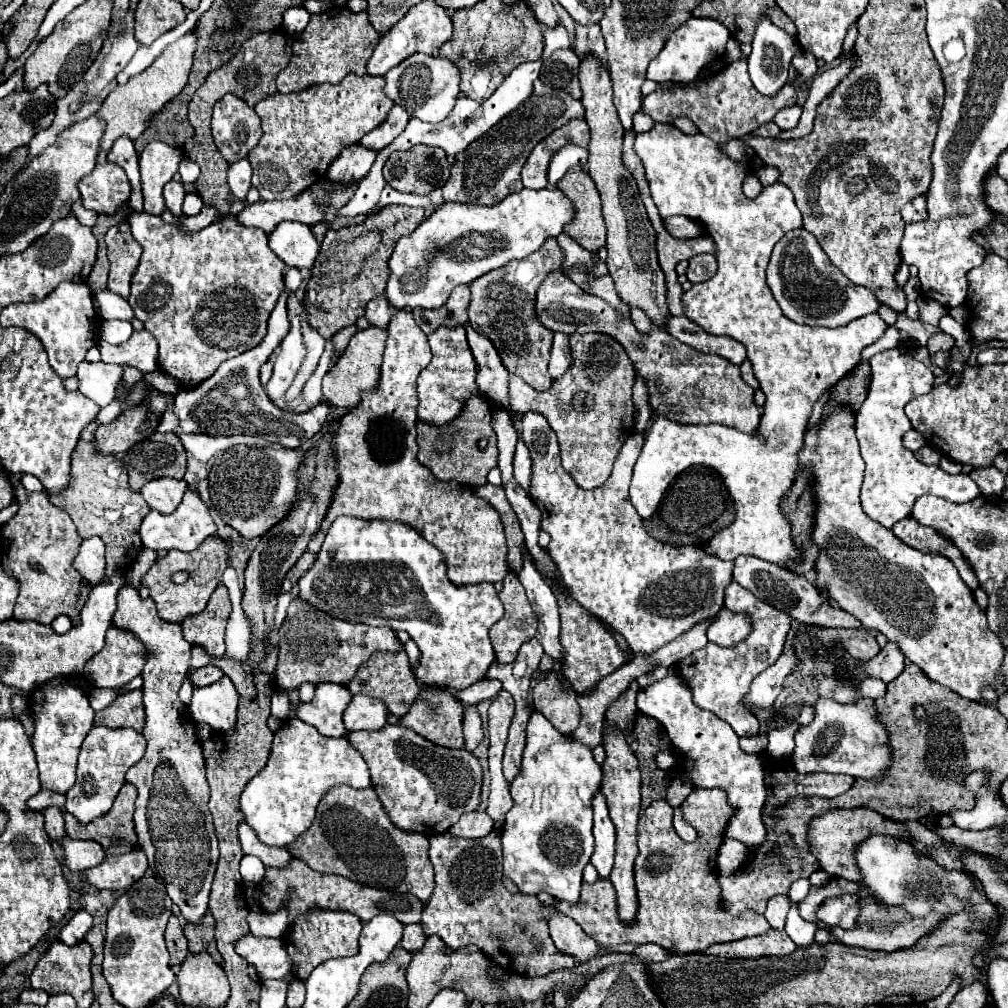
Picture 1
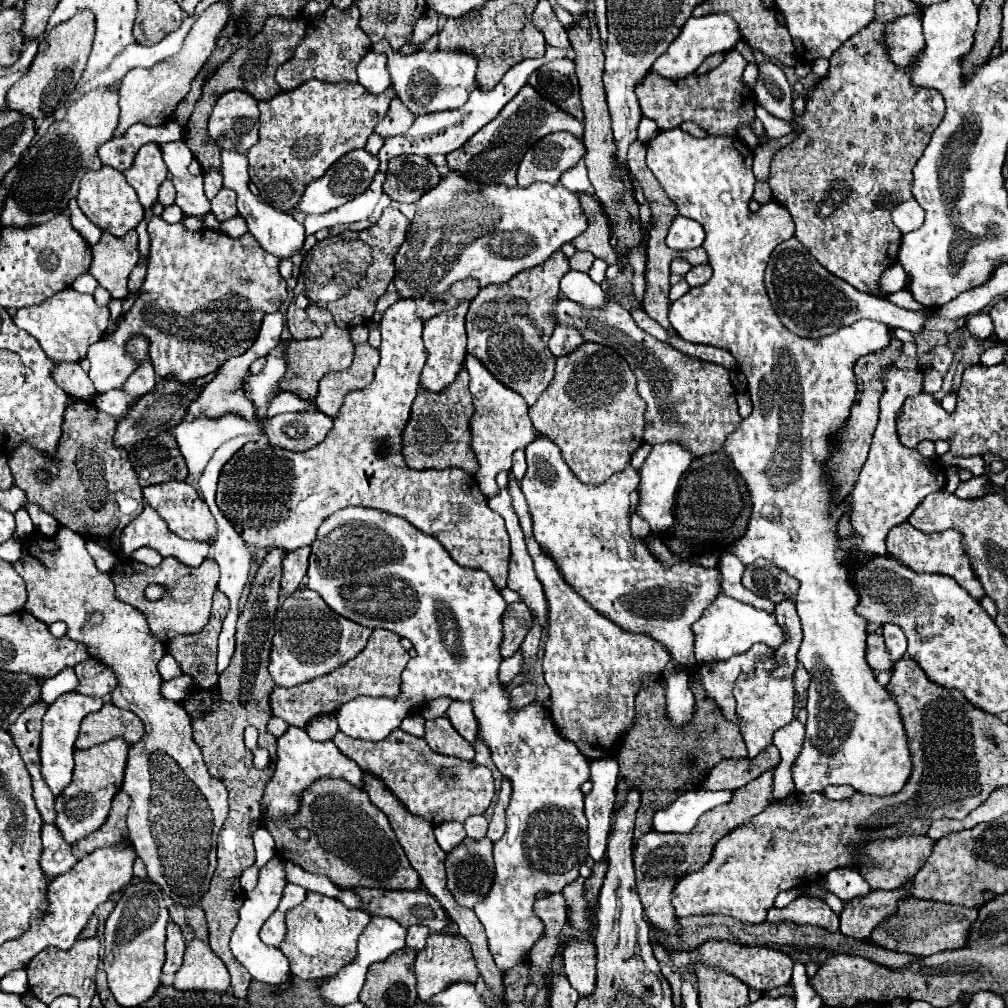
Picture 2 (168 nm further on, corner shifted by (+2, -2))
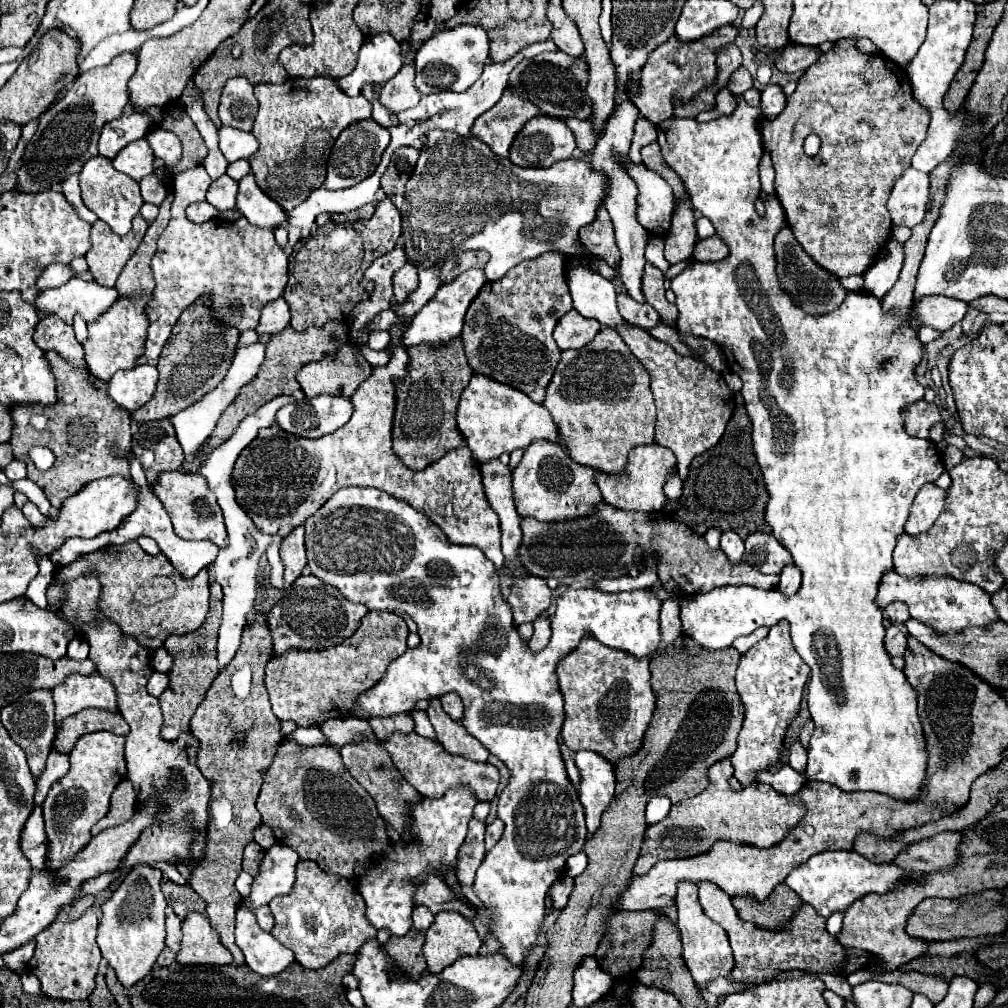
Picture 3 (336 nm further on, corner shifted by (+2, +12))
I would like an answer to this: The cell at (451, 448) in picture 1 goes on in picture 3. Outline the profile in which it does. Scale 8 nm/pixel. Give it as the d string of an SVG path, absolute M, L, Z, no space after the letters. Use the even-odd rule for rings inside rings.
M460 337L458 341L452 341L452 345L446 345L444 349L428 349L428 345L414 345L408 347L408 353L410 353L410 373L406 379L396 383L396 415L394 415L394 431L392 431L394 437L392 449L394 453L398 453L404 465L412 469L424 469L426 465L438 461L444 453L466 445L456 425L456 411L458 411L462 389L468 385L474 371L468 365Z

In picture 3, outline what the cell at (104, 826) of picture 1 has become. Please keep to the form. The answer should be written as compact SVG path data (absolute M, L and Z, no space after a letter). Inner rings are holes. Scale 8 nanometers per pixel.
M128 779L120 781L112 793L110 799L110 809L106 813L106 817L102 817L94 827L92 827L92 835L98 835L100 831L112 827L112 825L122 825L124 821L130 821L134 815L134 787Z

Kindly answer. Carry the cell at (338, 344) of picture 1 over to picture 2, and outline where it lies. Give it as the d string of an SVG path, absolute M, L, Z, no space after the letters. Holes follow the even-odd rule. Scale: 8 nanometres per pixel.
M310 305L308 316L316 324L320 325L322 335L318 339L306 339L306 341L288 341L286 343L286 375L280 379L280 391L292 391L300 399L314 399L318 391L318 381L330 373L330 371L344 371L350 367L354 357L354 345L350 341L350 333L336 327L332 323L332 314L326 309Z

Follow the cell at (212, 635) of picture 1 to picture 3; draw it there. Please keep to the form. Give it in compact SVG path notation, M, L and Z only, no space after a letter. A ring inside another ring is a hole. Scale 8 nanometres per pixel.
M214 581L210 583L210 613L206 621L196 629L186 635L170 635L164 647L168 653L174 657L174 665L168 671L170 675L170 685L168 689L160 695L160 707L164 715L164 725L162 725L162 737L172 741L178 737L180 731L186 731L190 725L190 719L204 699L208 687L218 675L218 663L216 663L216 637L218 637L218 627L220 627L220 617L222 617L222 587Z

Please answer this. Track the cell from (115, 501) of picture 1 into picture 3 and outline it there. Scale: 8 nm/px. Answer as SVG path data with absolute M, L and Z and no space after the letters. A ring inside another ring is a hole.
M46 353L46 357L56 375L58 401L56 405L52 405L52 409L40 409L38 405L20 405L20 409L10 409L14 419L10 445L14 459L26 461L28 479L44 489L52 507L62 509L62 503L68 497L76 495L94 479L102 479L108 475L122 475L130 479L128 457L118 457L116 453L112 453L112 449L120 449L126 455L130 453L132 419L126 409L122 409L108 397L104 381L92 377L92 373L88 371L66 365L58 353ZM32 419L38 421L32 423ZM26 445L44 445L52 449L52 453L56 455L54 467L46 473L38 471L26 455Z

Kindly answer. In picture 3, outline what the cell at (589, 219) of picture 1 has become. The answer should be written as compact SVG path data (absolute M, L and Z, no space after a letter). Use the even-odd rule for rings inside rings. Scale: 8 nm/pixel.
M604 207L598 209L598 215L590 225L584 225L580 229L580 241L592 255L606 259L610 267L616 267L620 261L620 251L614 243L614 229Z

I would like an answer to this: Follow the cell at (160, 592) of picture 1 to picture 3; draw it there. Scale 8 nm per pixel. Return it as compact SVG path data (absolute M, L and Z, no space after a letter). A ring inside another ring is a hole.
M136 541L124 545L108 545L92 555L82 555L74 563L62 567L56 573L56 585L48 587L48 603L54 613L60 613L62 603L62 585L76 575L86 571L96 571L102 585L104 595L100 597L100 607L106 617L118 621L124 633L134 635L142 645L150 649L158 649L170 635L184 635L200 627L200 623L208 615L208 569L202 569L196 577L182 577L164 553L156 557L142 551Z

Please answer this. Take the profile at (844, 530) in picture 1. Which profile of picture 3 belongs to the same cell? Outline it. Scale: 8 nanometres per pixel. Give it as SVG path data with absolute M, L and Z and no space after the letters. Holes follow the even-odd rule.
M888 569L880 579L876 605L884 609L886 605L894 601L906 603L910 609L910 617L932 627L936 633L962 631L968 627L986 627L998 619L988 593L984 593L980 587L968 581L958 581L954 577L920 577L918 579L918 577L898 575L896 569Z

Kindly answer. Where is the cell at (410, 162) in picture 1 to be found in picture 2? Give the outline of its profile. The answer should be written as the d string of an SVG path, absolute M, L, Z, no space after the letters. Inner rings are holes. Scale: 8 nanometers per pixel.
M400 155L388 163L384 193L396 203L416 203L428 189L436 187L436 183L440 183L440 173L430 159L420 155Z

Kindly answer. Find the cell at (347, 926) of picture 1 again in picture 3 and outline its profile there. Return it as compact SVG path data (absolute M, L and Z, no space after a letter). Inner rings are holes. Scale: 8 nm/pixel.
M300 861L296 867L296 883L288 895L278 895L270 901L272 915L276 919L276 925L272 929L272 935L294 951L296 961L306 969L322 969L330 961L334 961L340 953L358 953L358 949L376 937L376 929L368 925L368 919L364 917L364 899L360 897L358 889L352 889L352 883L344 877L336 877L332 873L324 873L316 863L312 861Z

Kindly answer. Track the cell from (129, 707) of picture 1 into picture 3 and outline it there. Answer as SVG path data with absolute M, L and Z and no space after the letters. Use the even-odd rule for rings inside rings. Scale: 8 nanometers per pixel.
M82 709L80 713L66 717L62 721L58 735L54 739L54 749L60 749L62 753L70 753L70 749L82 735L96 733L96 731L110 731L116 735L126 735L130 727L118 711Z

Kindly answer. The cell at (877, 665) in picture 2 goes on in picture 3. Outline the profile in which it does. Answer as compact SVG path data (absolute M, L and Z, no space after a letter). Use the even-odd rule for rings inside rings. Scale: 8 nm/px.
M890 625L890 627L886 629L884 647L886 647L886 651L888 651L890 657L904 655L904 653L906 653L906 635L904 635L904 629Z

